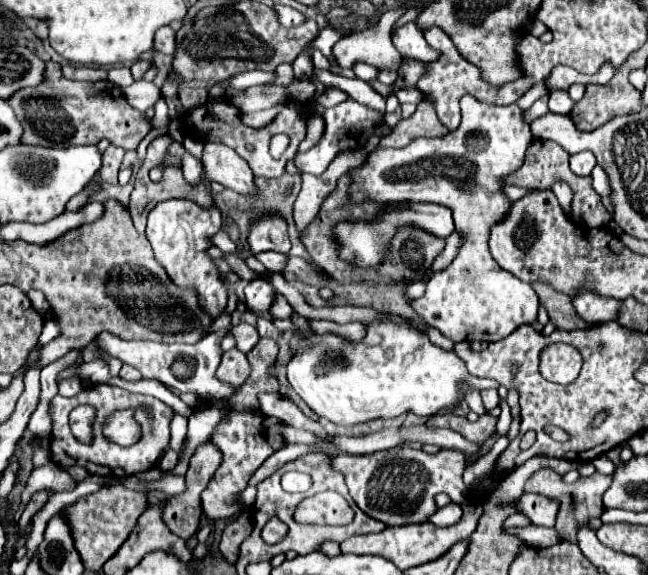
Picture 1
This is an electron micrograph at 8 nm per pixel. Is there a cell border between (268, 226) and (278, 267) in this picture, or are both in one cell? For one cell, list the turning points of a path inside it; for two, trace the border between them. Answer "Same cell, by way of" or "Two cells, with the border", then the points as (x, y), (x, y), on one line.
Two cells, with the border (256, 256), (259, 253), (267, 251), (288, 254)

